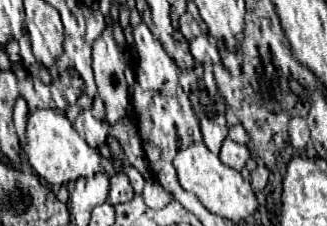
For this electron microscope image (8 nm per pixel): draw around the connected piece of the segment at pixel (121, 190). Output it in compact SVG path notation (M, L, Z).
M117 170L113 176L111 176L111 182L109 182L109 202L113 204L119 204L119 202L129 202L133 198L133 188L129 184L129 178L125 176L123 170Z

